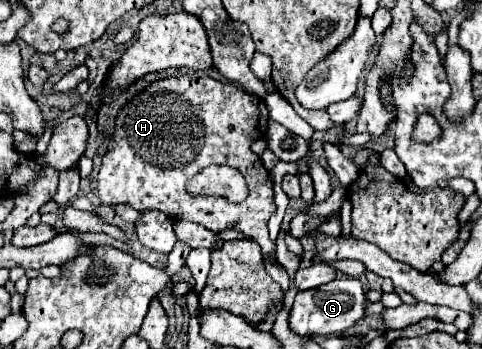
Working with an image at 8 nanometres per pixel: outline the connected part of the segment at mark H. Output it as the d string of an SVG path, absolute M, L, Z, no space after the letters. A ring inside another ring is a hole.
M186 73L162 79L126 103L116 117L116 129L108 153L102 157L102 167L98 173L98 193L100 199L110 205L130 205L136 211L162 211L170 219L194 221L212 229L216 233L234 229L244 233L262 247L264 255L274 255L274 243L268 237L268 219L276 211L274 191L270 173L264 169L262 159L252 151L252 143L262 139L268 129L268 109L266 103L238 85L222 83L208 77L206 73ZM208 165L228 165L238 169L248 185L248 197L242 203L230 203L224 197L206 197L192 195L186 189L186 183Z

